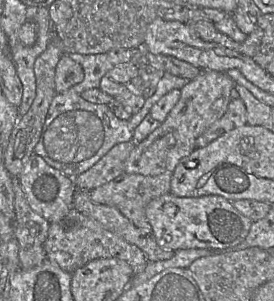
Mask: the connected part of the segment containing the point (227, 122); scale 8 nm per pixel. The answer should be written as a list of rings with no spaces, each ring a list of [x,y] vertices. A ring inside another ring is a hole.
[[[234,96],[225,114],[197,138],[196,147],[205,147],[223,134],[246,124],[246,106],[238,96]]]

